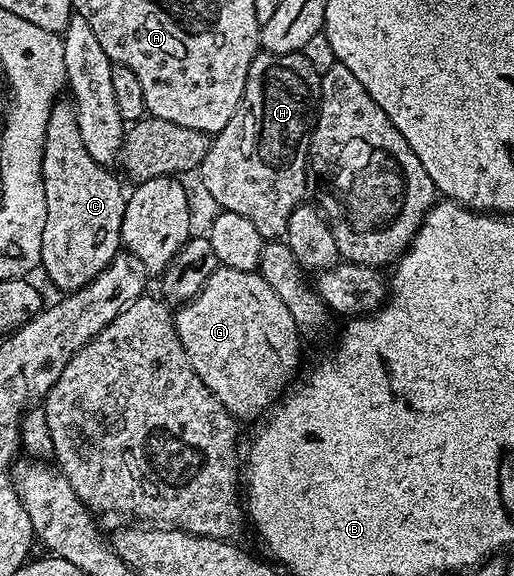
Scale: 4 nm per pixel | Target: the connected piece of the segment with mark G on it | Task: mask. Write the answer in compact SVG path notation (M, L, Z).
M219 265L216 273L208 277L204 289L200 289L197 297L189 303L181 304L174 311L174 323L180 345L184 345L188 361L192 361L192 369L200 373L200 381L204 381L204 385L212 389L214 396L238 421L257 420L265 416L291 386L290 375L296 374L302 363L304 339L298 334L296 321L292 321L292 313L288 313L284 301L276 297L272 285L268 285L268 281L264 281L264 277L257 271L228 269Z

